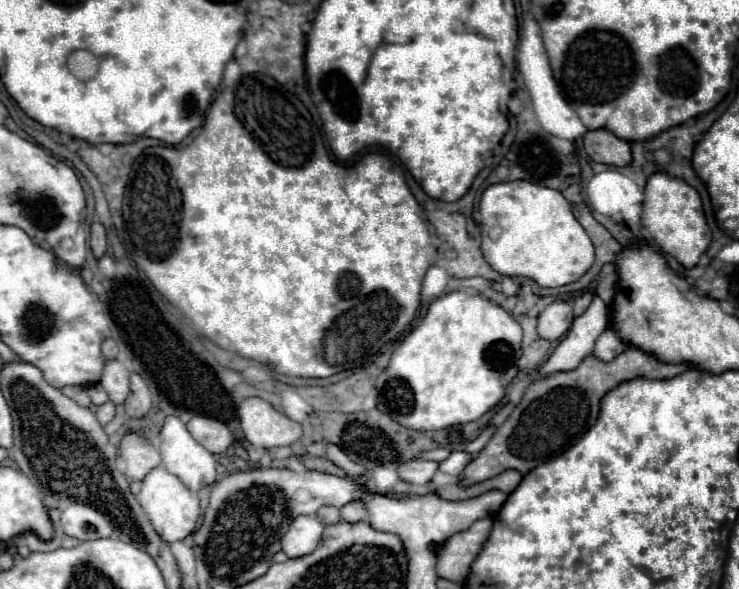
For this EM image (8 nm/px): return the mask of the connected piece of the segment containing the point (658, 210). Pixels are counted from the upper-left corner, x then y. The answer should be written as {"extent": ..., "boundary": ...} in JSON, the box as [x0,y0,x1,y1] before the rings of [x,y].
{"extent":[642,173,712,269],"boundary":[[[656,173],[646,183],[646,199],[642,205],[642,225],[652,235],[654,243],[660,251],[674,257],[686,269],[696,267],[700,255],[708,249],[712,241],[712,233],[706,225],[702,213],[702,201],[694,187],[684,183],[682,179],[670,177],[666,173]]]}

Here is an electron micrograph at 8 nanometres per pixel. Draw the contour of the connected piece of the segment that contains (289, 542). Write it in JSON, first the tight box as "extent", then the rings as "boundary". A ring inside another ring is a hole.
{"extent":[282,517,324,557],"boundary":[[[296,517],[282,537],[282,551],[288,557],[304,557],[312,553],[322,537],[324,525],[316,517]]]}

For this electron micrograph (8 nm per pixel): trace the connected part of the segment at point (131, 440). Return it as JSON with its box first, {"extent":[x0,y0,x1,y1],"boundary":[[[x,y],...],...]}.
{"extent":[118,429,162,481],"boundary":[[[130,429],[122,439],[118,469],[122,469],[122,473],[126,473],[130,481],[136,481],[144,479],[152,469],[160,465],[162,459],[158,449],[152,443],[148,443],[142,437],[142,433],[134,433],[134,429]]]}

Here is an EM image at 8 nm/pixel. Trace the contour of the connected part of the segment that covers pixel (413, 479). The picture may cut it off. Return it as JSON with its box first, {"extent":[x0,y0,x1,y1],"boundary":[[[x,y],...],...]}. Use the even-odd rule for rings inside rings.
{"extent":[398,459,438,487],"boundary":[[[414,459],[414,461],[408,461],[404,465],[400,465],[398,473],[404,481],[416,485],[416,487],[422,487],[426,483],[432,481],[434,473],[438,471],[438,465],[436,461],[424,461],[424,459]]]}

